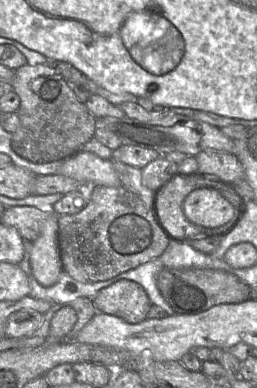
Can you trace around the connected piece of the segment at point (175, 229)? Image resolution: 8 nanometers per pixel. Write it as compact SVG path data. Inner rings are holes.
M179 176L158 191L154 212L158 222L172 240L192 240L226 231L227 227L206 228L196 225L186 218L183 212L183 202L190 192L199 188L218 190L220 186L206 179Z

